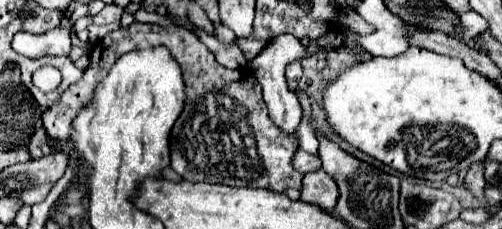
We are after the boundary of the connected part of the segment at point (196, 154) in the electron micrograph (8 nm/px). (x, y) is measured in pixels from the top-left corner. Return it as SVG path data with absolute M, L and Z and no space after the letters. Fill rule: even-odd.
M134 22L126 30L106 34L94 44L90 52L90 66L82 78L70 84L58 100L44 110L42 124L48 136L66 140L72 134L72 122L84 104L90 104L96 84L108 74L110 66L124 54L142 48L166 46L182 68L186 100L184 108L170 132L170 166L190 182L210 182L226 186L266 188L284 192L286 188L302 188L303 174L292 166L292 156L298 150L296 142L286 136L274 122L268 120L268 110L262 100L262 88L254 72L244 66L226 70L220 66L212 52L188 30L176 26L158 26ZM258 138L258 148L256 148ZM260 156L260 162L258 162Z

